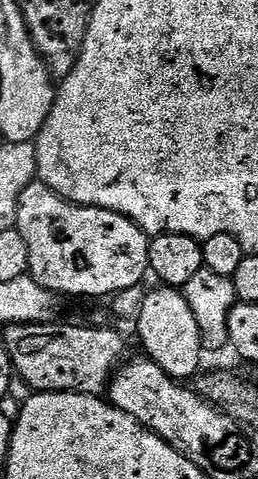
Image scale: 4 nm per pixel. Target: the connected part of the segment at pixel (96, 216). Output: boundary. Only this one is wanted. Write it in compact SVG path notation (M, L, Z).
M35 180L19 196L16 230L27 240L29 253L29 274L58 296L70 294L73 298L104 298L127 289L142 285L150 273L149 243L150 235L142 232L127 216L94 206L80 206L60 198L58 194L40 180Z

